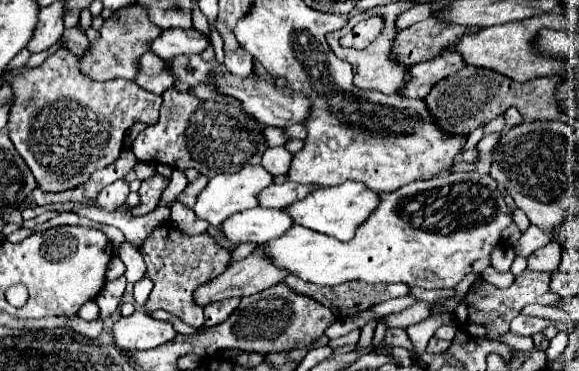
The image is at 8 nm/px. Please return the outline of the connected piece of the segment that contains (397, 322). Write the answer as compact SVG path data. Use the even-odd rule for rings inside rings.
M419 300L400 313L391 314L381 318L379 322L384 322L390 328L406 328L426 320L431 315L430 304Z

